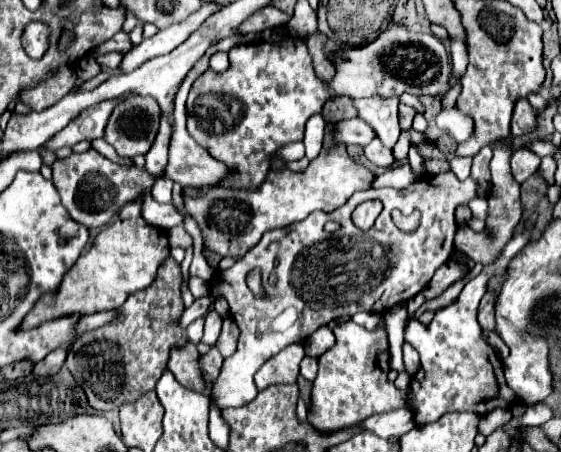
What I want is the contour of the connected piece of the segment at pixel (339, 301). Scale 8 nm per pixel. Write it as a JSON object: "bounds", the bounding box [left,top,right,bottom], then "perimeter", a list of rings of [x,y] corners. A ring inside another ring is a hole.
{"bounds":[210,170,480,410],"perimeter":[[[450,170],[446,174],[426,176],[404,190],[380,188],[356,192],[348,204],[334,212],[316,212],[292,226],[264,234],[232,268],[218,272],[220,292],[226,296],[230,314],[240,328],[240,340],[236,354],[224,360],[220,376],[212,384],[210,398],[214,404],[222,410],[254,400],[258,394],[254,384],[258,368],[292,342],[308,340],[312,332],[334,318],[352,316],[362,310],[384,314],[392,306],[408,302],[422,292],[436,268],[452,258],[456,250],[454,236],[458,232],[454,212],[458,206],[478,198],[478,188],[480,184],[474,178],[460,182]],[[366,200],[380,200],[384,210],[370,230],[360,230],[352,222],[352,212]],[[394,210],[400,210],[404,216],[418,210],[418,228],[412,232],[398,230],[392,218]],[[252,268],[262,272],[262,296],[256,296],[246,284]],[[272,270],[278,276],[276,286],[268,284]]]}

